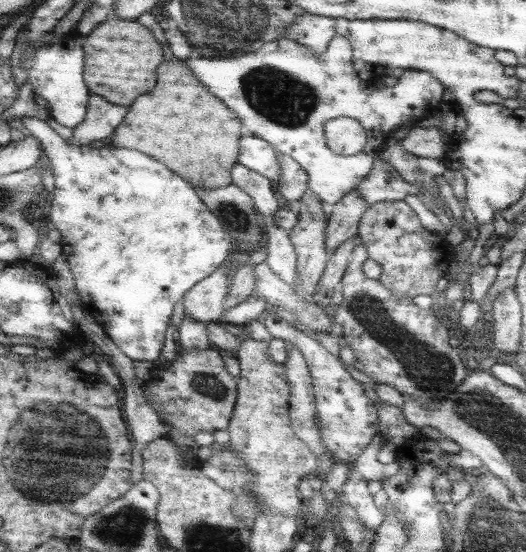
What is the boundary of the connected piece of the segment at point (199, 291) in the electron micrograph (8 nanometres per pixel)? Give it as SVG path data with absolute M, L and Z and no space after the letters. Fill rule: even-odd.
M224 262L215 271L193 284L180 298L178 314L195 322L215 323L224 311L224 296L229 288L233 265Z

